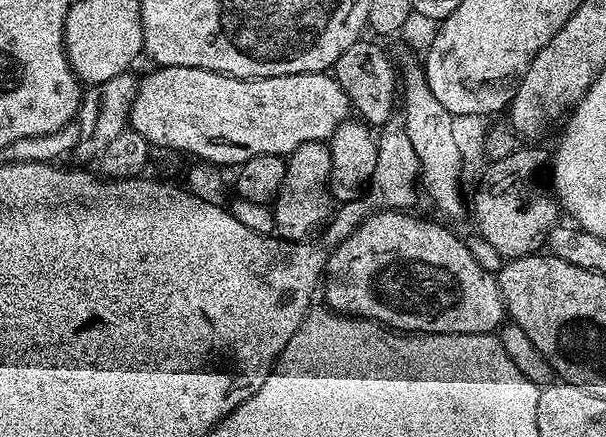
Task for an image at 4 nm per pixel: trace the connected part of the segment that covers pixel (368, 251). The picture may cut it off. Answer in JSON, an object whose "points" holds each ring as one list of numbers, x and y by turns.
{"points":[[409,211,372,213,357,229,347,235,325,265,323,274,324,304,346,317,365,317,387,329,402,333,492,333,506,320,505,304,494,274,483,271,468,244,460,241,437,221,412,217]]}

